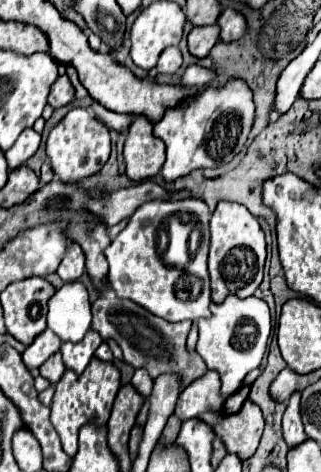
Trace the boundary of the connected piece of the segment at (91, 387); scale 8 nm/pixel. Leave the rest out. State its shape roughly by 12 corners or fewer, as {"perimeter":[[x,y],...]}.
{"perimeter":[[97,356],[55,384],[51,422],[75,456],[77,432],[107,422],[121,372]]}

